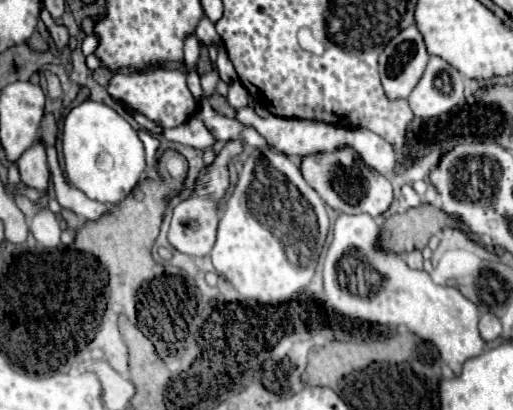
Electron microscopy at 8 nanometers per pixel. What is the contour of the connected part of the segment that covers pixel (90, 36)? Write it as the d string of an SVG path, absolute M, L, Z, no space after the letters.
M87 32L85 40L83 40L83 44L81 44L81 50L83 50L83 54L85 54L85 56L89 56L89 54L95 54L97 46L99 46L99 36L97 36L95 32Z

